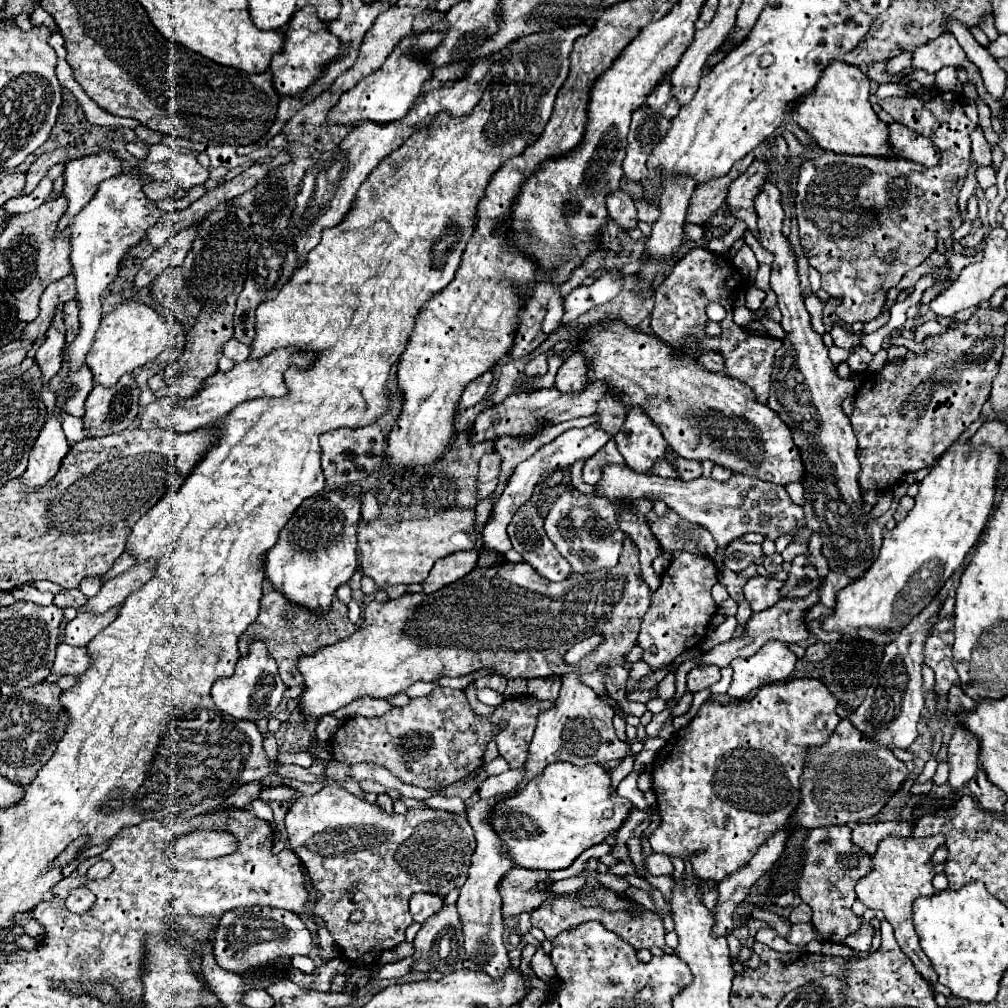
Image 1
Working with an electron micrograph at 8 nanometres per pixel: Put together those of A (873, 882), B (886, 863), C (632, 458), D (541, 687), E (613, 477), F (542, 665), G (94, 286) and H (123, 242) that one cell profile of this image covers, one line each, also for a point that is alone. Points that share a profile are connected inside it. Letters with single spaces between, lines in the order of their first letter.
A B
C
D
E
F
G H

